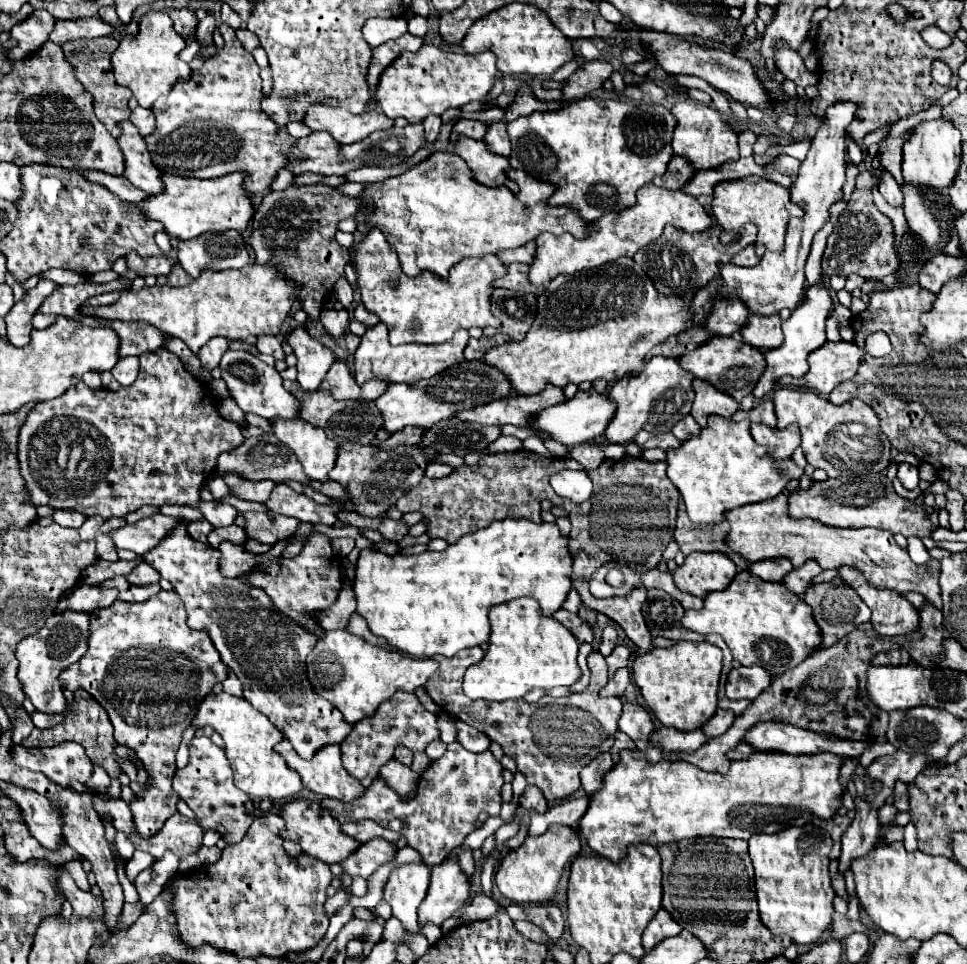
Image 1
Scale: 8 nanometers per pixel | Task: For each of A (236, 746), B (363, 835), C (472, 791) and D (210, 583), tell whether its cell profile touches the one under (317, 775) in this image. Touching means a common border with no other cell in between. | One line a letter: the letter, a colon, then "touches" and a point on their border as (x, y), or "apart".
A: touches (287, 761)
B: apart
C: touches (344, 801)
D: touches (313, 753)

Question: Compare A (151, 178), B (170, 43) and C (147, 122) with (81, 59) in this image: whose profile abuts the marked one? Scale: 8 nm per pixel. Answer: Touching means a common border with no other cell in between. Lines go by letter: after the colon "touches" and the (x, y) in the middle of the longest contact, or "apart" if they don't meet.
A: touches (119, 127)
B: touches (112, 70)
C: touches (129, 108)

